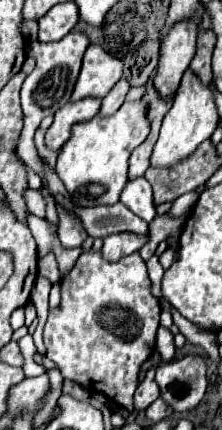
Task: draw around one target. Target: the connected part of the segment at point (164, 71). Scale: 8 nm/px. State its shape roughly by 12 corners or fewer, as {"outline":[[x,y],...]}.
{"outline":[[177,21],[165,33],[153,87],[175,97],[195,55],[197,25]]}

